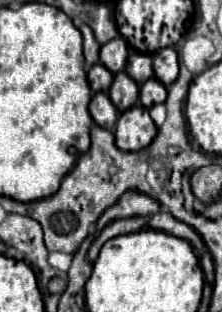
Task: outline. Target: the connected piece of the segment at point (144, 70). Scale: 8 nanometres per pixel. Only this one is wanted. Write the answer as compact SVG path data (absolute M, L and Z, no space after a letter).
M130 53L128 59L130 61L126 65L126 71L128 71L128 75L132 75L132 79L136 79L136 83L144 83L144 79L150 79L154 75L152 57L150 55Z

